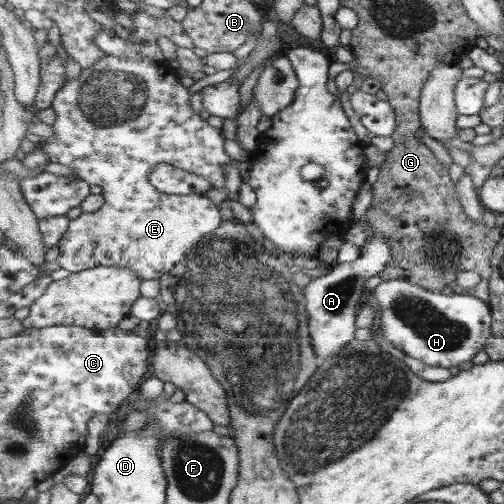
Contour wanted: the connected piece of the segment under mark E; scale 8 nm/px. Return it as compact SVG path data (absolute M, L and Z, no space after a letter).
M137 11L129 28L129 36L121 38L113 29L102 26L94 41L105 56L89 68L82 69L75 79L67 81L52 103L49 116L54 137L45 140L44 146L48 159L51 163L72 168L81 180L99 185L106 198L106 204L98 212L82 214L71 220L68 232L58 245L60 256L57 261L69 273L117 266L137 272L143 281L161 280L190 257L191 248L197 247L203 236L216 232L224 221L223 218L215 218L219 212L201 212L201 200L159 192L151 184L151 173L162 164L172 164L206 178L213 187L221 188L226 186L224 164L234 160L225 150L227 138L223 130L215 128L208 119L203 120L201 114L195 112L195 107L191 106L191 92L178 81L180 76L167 64L157 44L161 36L166 36L177 47L197 50L184 25L169 15L155 18Z

